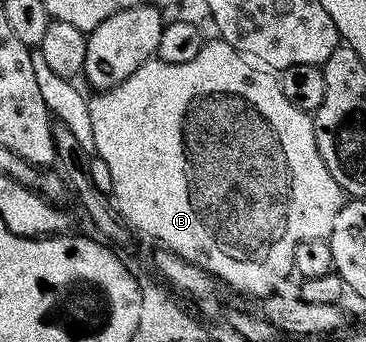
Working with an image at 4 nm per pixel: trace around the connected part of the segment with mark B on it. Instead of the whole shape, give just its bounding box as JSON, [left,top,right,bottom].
[89,41,347,300]

